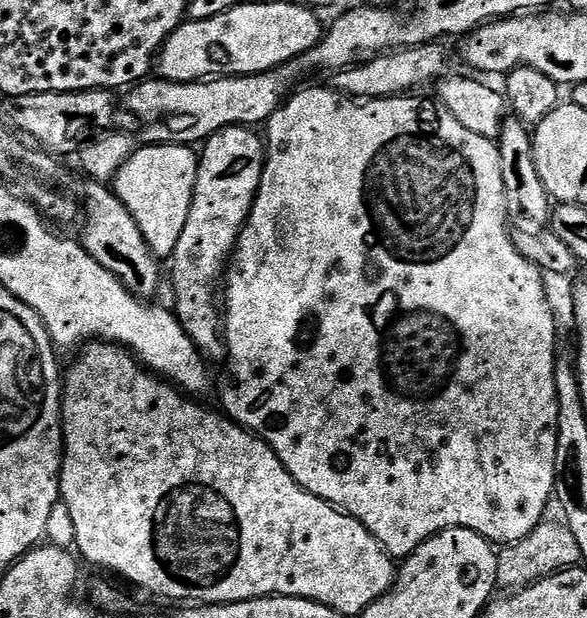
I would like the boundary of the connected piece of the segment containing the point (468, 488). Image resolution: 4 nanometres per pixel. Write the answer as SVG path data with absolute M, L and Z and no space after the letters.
M329 86L310 87L307 91L299 90L283 102L278 111L268 120L268 150L266 164L262 170L262 180L258 186L258 196L254 199L254 208L250 218L238 238L233 256L224 276L224 338L226 341L226 359L230 363L230 375L234 378L234 388L226 395L224 411L234 422L242 424L247 431L254 432L259 439L280 457L288 473L308 493L320 497L325 503L331 503L339 511L345 511L354 519L359 519L376 538L381 541L391 557L411 555L425 539L431 539L436 533L446 531L449 527L470 527L495 545L509 545L528 537L547 518L546 506L554 495L554 482L560 479L560 452L558 449L558 393L556 373L554 372L554 342L558 331L554 328L554 311L546 300L546 283L543 272L534 263L530 263L513 244L511 224L506 224L506 185L504 169L498 144L493 139L485 139L480 133L474 133L462 124L444 105L438 107L426 99L414 97L391 97L388 99L368 99L359 101L343 95Z

